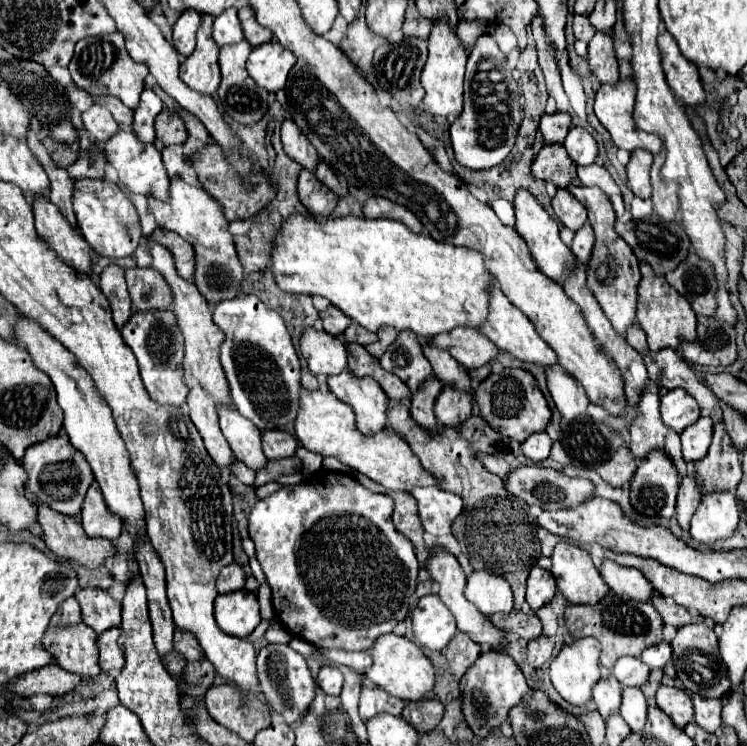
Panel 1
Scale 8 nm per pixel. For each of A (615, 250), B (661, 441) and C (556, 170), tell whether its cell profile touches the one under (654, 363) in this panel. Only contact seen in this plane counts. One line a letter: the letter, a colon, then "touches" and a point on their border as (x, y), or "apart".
A: touches (630, 329)
B: touches (655, 380)
C: apart

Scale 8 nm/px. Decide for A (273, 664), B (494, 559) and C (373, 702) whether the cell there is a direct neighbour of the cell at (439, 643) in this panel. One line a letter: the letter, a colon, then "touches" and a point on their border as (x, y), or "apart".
A: apart
B: apart
C: apart

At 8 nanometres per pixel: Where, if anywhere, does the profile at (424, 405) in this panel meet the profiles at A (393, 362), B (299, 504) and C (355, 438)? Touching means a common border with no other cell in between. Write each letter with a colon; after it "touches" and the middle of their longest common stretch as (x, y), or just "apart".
A: touches (422, 384)
B: apart
C: apart

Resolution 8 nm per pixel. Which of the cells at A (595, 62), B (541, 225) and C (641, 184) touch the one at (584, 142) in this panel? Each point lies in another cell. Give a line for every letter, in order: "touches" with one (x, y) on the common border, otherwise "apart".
A: apart
B: apart
C: apart

